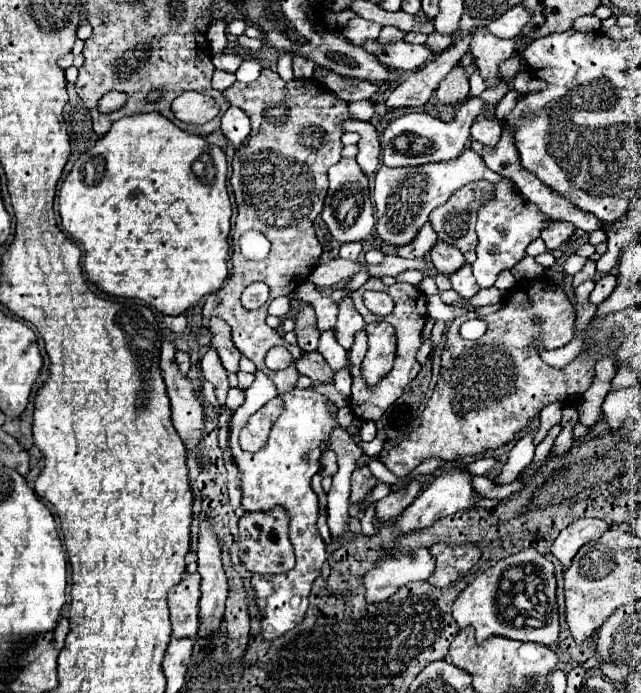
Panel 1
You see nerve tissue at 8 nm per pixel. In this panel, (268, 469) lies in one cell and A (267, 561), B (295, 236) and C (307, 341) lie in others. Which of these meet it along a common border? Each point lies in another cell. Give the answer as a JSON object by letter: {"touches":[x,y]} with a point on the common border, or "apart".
{"A":{"touches":[288,532]},"B":{"touches":[273,382]},"C":"apart"}

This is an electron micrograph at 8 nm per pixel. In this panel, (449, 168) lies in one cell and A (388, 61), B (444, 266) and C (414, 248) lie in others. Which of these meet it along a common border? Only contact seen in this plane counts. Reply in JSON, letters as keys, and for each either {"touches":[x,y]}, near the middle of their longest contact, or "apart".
{"A":"apart","B":"apart","C":{"touches":[413,237]}}

